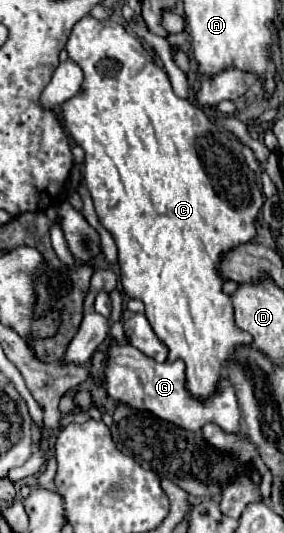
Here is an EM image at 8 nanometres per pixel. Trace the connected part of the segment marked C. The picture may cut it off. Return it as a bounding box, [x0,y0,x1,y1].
[61,17,263,399]

